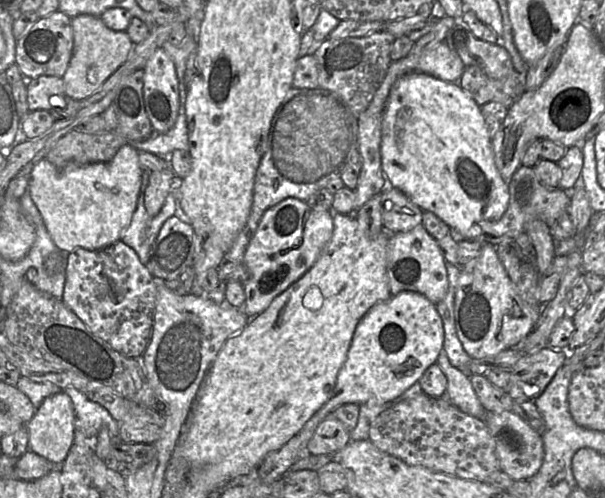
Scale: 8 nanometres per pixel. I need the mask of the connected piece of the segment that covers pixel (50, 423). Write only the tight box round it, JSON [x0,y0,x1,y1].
[26,391,75,466]

